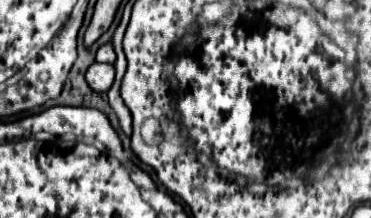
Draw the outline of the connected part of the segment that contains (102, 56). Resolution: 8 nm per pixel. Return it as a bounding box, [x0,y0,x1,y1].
[96,43,116,63]

